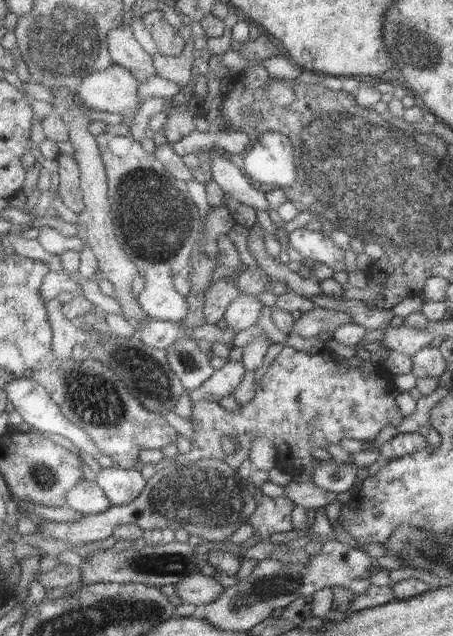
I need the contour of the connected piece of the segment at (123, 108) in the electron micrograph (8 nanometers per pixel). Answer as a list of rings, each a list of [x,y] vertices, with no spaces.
[[[111,64],[103,71],[90,73],[87,78],[81,81],[77,96],[85,100],[90,109],[106,113],[119,113],[121,116],[129,116],[136,113],[140,106],[139,83],[133,78],[128,69],[120,65]]]

